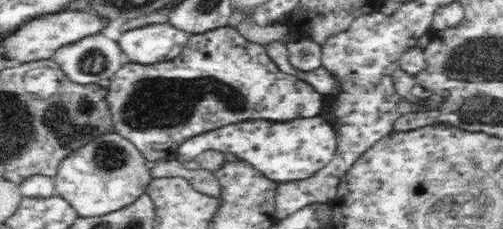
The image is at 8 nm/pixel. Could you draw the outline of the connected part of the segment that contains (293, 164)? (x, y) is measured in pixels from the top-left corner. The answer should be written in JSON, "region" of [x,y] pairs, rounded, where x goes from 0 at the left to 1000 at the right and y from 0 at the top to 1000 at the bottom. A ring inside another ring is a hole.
{"region":[[[638,507],[618,515],[586,520],[571,533],[537,533],[533,524],[493,524],[451,546],[425,572],[390,590],[360,624],[350,655],[350,699],[360,712],[386,699],[390,681],[406,659],[425,655],[445,668],[463,668],[469,686],[503,721],[519,747],[533,782],[549,799],[577,799],[602,786],[622,769],[636,734],[648,729],[662,699],[668,668],[670,594],[660,546],[648,537]]]}

